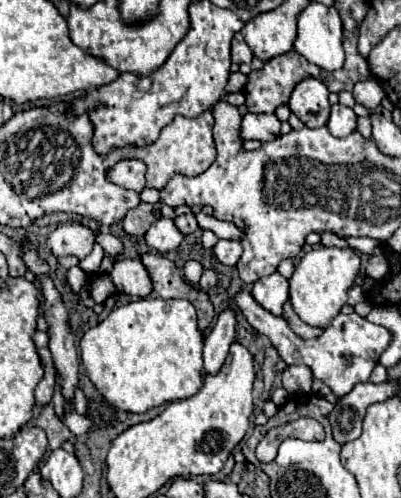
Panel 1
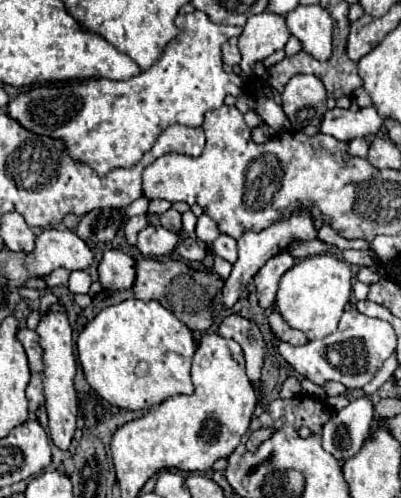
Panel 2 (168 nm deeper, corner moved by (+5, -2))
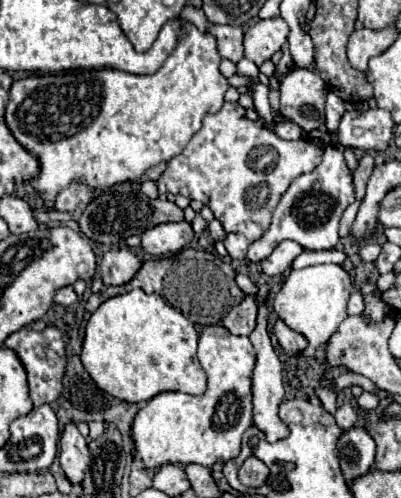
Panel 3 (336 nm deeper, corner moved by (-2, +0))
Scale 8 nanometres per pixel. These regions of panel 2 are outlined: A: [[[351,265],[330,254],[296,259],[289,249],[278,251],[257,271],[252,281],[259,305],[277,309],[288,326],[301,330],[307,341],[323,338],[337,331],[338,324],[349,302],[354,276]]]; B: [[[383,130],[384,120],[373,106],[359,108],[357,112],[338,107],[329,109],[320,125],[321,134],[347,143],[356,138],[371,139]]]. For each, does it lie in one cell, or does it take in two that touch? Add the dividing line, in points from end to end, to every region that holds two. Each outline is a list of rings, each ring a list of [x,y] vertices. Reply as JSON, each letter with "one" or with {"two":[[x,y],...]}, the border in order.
{"A":{"two":[[297,260],[278,281],[273,306]]},"B":"one"}

